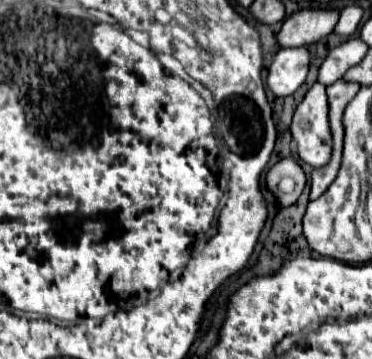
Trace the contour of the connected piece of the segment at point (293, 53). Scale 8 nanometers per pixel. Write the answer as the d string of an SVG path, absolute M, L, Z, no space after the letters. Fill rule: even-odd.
M283 48L275 54L269 66L267 86L277 98L291 96L305 82L307 72L309 72L307 48Z

